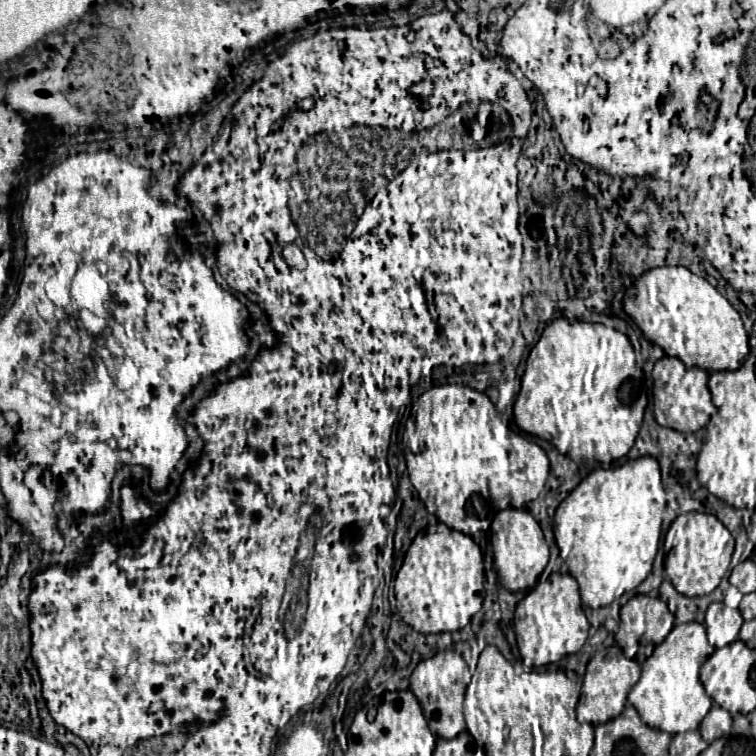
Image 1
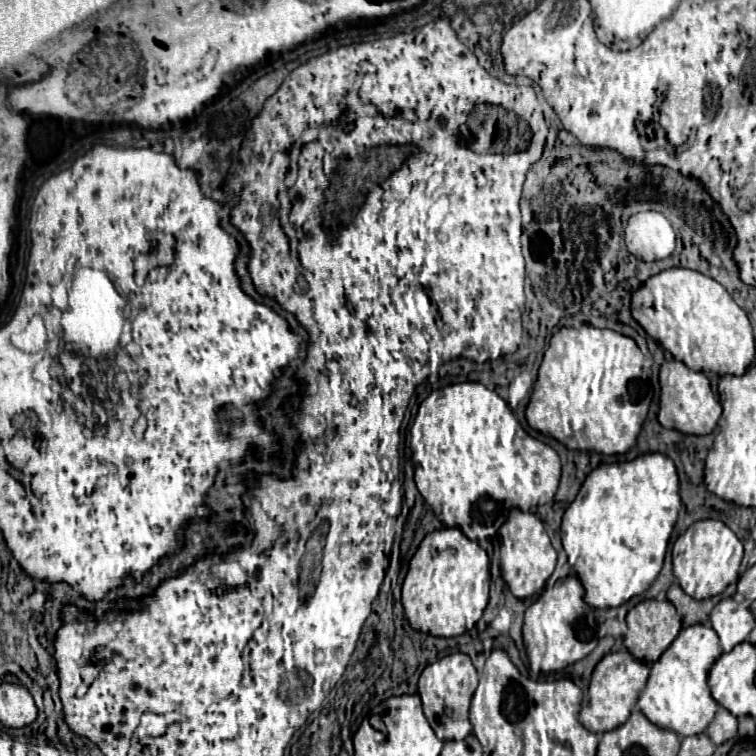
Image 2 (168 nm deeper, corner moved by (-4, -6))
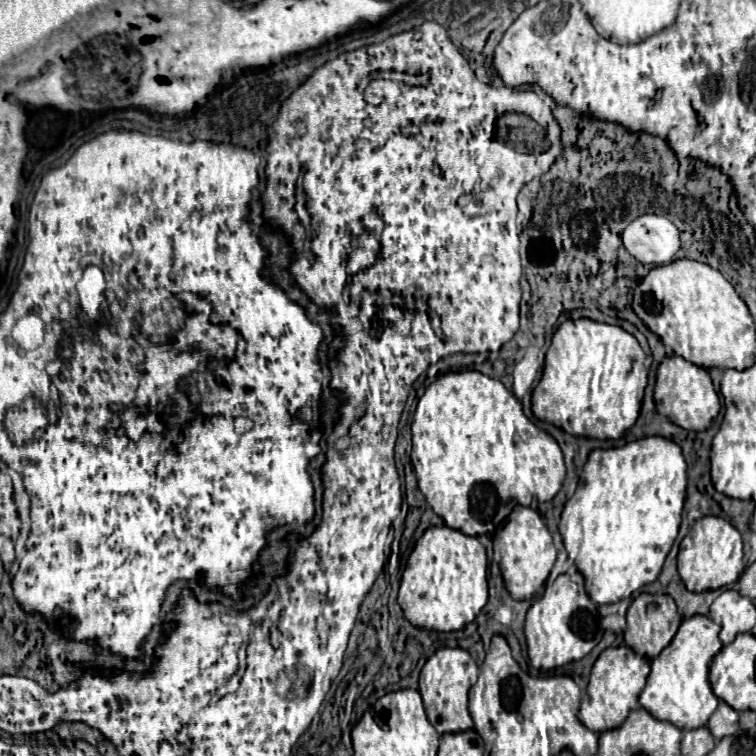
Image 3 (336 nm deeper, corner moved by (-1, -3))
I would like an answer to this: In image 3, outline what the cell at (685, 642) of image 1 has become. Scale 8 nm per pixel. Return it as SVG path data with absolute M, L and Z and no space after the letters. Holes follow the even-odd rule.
M694 615L682 621L670 645L658 657L654 657L646 687L640 693L640 705L648 709L648 713L660 721L676 725L682 731L706 725L718 707L718 697L712 693L708 681L710 661L722 649L718 633L720 625L716 625L708 615Z

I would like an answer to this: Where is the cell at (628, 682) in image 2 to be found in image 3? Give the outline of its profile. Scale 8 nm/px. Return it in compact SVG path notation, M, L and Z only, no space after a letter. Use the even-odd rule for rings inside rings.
M630 647L604 649L592 667L590 683L586 687L582 707L578 713L580 721L594 733L620 727L628 717L628 713L638 705L638 695L644 689L648 673L650 673L650 659L640 657L634 649Z

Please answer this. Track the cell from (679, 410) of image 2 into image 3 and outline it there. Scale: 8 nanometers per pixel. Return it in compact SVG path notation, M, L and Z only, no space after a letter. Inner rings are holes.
M678 355L666 357L660 363L658 375L656 375L654 401L656 401L656 411L662 417L668 417L672 423L690 431L706 431L712 419L720 413L720 399L718 399L718 393L714 391L708 371L702 367L696 367L694 363Z

